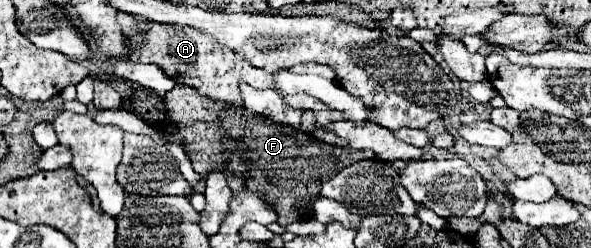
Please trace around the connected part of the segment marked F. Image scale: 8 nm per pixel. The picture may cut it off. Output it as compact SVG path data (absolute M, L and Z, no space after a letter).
M176 84L164 96L164 105L168 119L178 127L180 139L184 143L184 151L188 153L192 161L192 169L206 177L214 165L224 165L230 157L228 145L244 143L248 161L254 165L250 173L250 191L258 191L278 213L280 225L290 225L302 217L306 217L306 211L296 211L294 205L298 199L316 199L320 197L320 185L328 179L332 179L336 173L340 173L344 167L362 161L372 159L374 153L370 151L354 151L354 149L342 149L326 145L302 131L294 131L288 125L276 125L264 117L252 115L248 109L236 109L218 105L214 101L208 101L206 97L198 95L192 87Z

